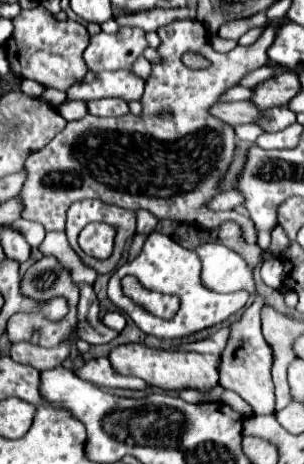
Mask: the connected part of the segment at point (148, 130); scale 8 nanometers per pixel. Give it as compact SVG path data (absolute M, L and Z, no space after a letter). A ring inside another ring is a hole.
M179 19L173 21L159 31L161 47L157 49L163 57L163 63L153 65L151 77L145 83L145 97L143 97L143 115L125 115L125 117L95 117L87 115L79 121L67 123L67 127L41 151L33 153L25 167L27 167L27 181L19 193L19 197L25 203L23 217L37 221L45 227L45 231L59 231L65 229L65 213L71 207L71 203L79 199L101 199L103 203L117 205L129 211L147 209L153 213L159 221L171 219L177 223L189 223L197 225L203 231L213 231L225 221L235 221L243 229L243 237L247 243L257 241L257 229L249 217L239 215L237 211L211 211L207 203L211 197L219 193L221 177L227 173L233 153L237 147L237 135L231 125L225 125L221 119L211 117L209 109L219 103L219 97L229 91L231 87L239 85L239 81L251 73L253 69L259 69L269 63L267 49L275 41L277 27L267 27L261 39L249 47L237 45L231 53L217 53L209 45L209 35L205 33L205 25L193 19ZM183 53L199 53L203 55L211 65L207 69L189 69L181 63Z

